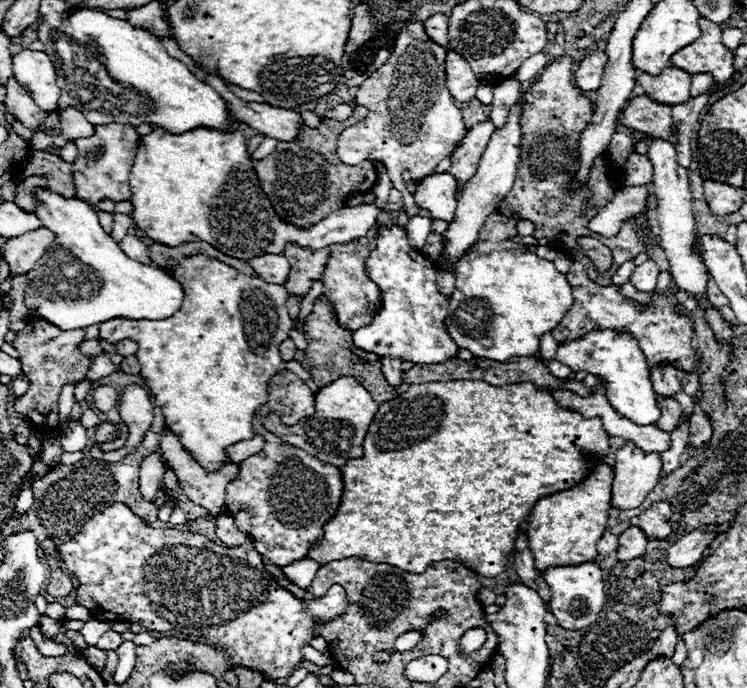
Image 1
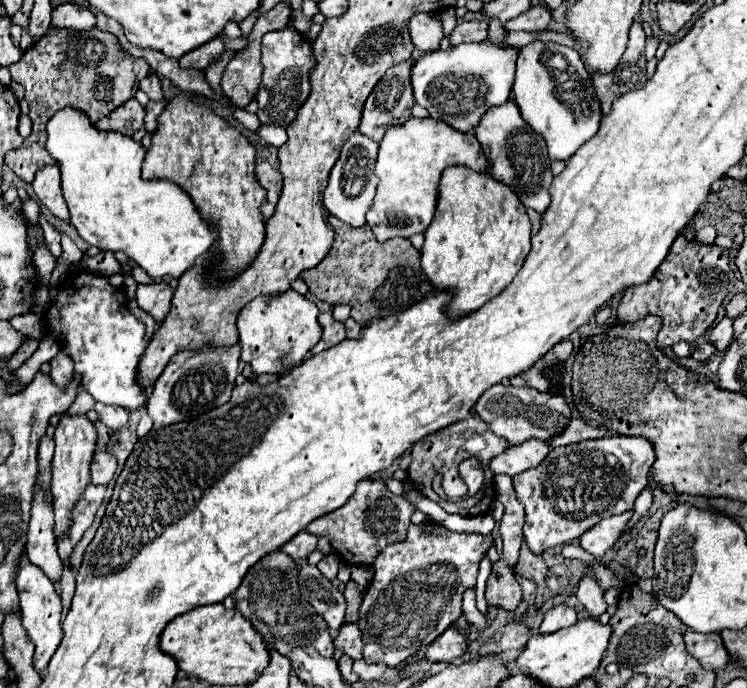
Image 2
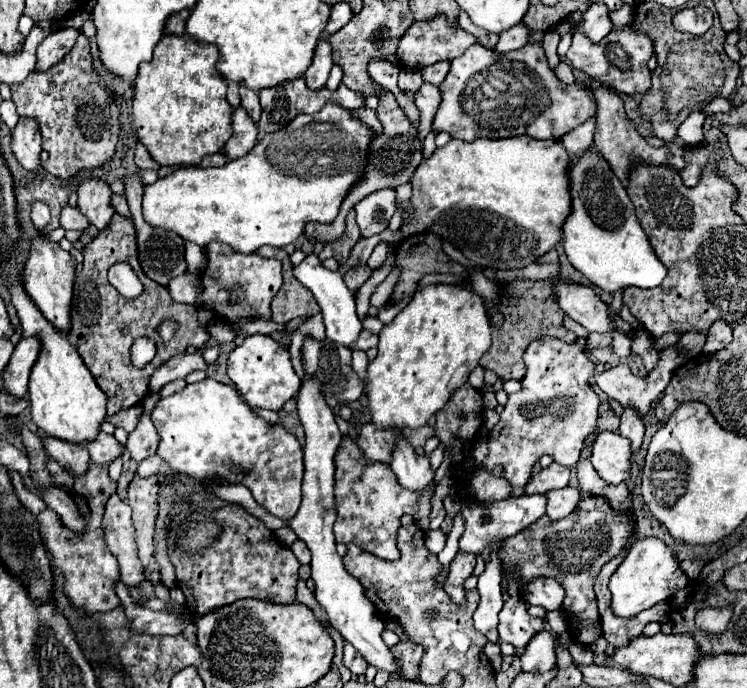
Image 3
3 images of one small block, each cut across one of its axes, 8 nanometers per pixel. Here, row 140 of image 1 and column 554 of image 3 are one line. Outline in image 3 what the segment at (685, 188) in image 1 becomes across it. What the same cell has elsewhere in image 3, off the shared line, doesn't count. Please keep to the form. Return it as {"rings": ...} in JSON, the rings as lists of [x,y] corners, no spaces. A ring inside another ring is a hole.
{"rings":[[[540,632],[536,634],[526,652],[520,656],[524,672],[548,672],[556,668],[556,650],[554,650],[554,634]]]}

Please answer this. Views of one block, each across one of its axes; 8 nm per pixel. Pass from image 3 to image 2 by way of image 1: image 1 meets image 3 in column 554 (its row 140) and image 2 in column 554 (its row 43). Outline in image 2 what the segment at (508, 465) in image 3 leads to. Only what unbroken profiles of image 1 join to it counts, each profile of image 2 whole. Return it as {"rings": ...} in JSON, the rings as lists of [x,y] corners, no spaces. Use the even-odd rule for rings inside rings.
{"rings":[[[496,384],[488,388],[480,400],[476,402],[476,412],[480,418],[490,426],[496,436],[508,440],[510,446],[522,444],[524,440],[550,440],[552,436],[564,430],[564,424],[570,420],[570,408],[566,406],[564,396],[556,394],[542,394],[534,388],[516,388],[516,386],[502,386]]]}

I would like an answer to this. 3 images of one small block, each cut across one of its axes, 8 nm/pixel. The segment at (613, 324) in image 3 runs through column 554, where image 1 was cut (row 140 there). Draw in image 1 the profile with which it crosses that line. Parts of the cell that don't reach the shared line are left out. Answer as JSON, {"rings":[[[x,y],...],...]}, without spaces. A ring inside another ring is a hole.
{"rings":[[[210,74],[208,76],[208,84],[212,88],[218,90],[218,94],[226,100],[230,114],[240,120],[246,122],[250,128],[258,130],[260,134],[266,134],[268,138],[276,138],[276,140],[296,140],[302,124],[302,118],[296,110],[284,110],[284,108],[274,108],[268,104],[258,104],[258,102],[244,102],[238,96],[234,96],[224,80],[220,80],[220,76]]]}

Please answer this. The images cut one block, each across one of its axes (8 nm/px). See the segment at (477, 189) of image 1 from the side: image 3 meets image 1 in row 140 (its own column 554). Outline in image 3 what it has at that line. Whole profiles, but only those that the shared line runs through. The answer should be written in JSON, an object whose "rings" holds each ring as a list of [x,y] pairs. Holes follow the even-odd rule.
{"rings":[[[560,488],[560,490],[550,490],[546,494],[548,498],[548,506],[546,506],[546,514],[550,516],[550,520],[562,520],[566,518],[580,502],[580,492],[576,488]]]}

